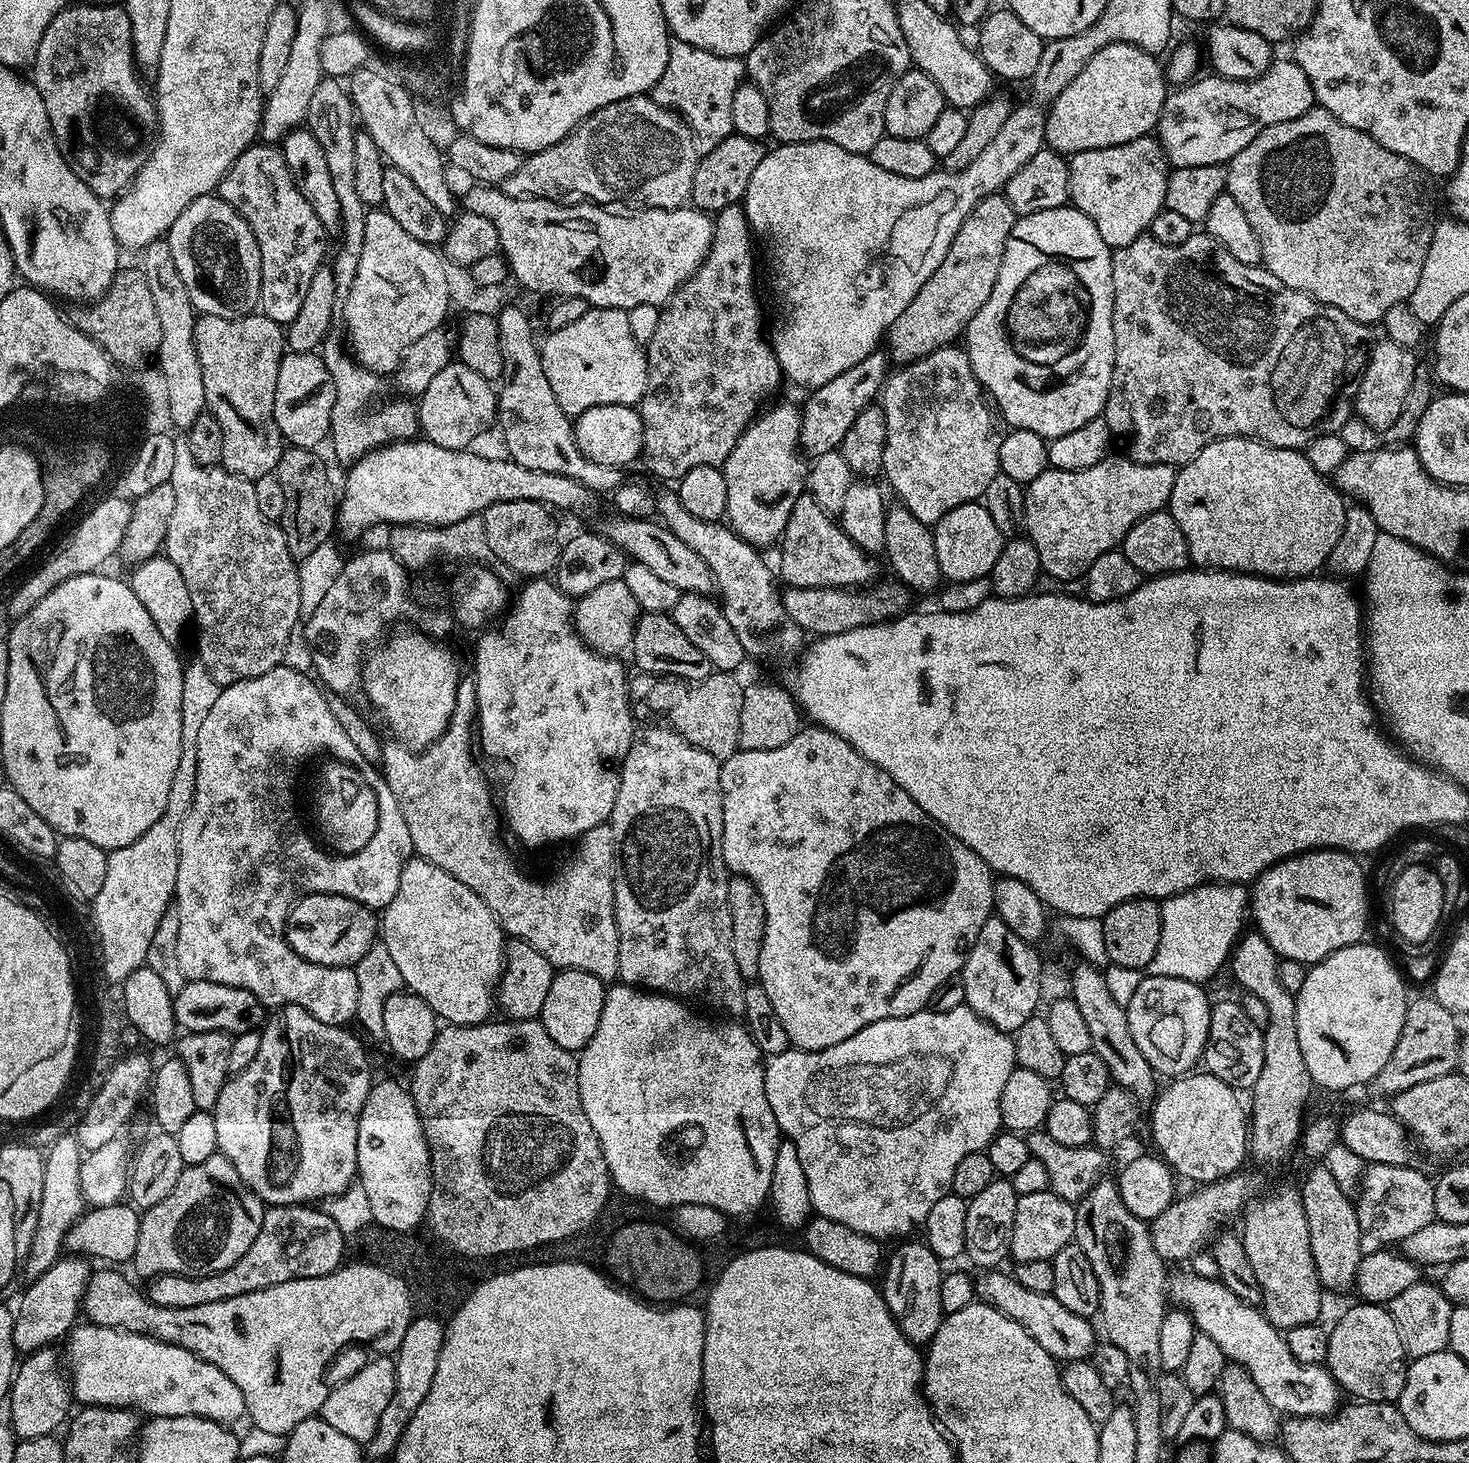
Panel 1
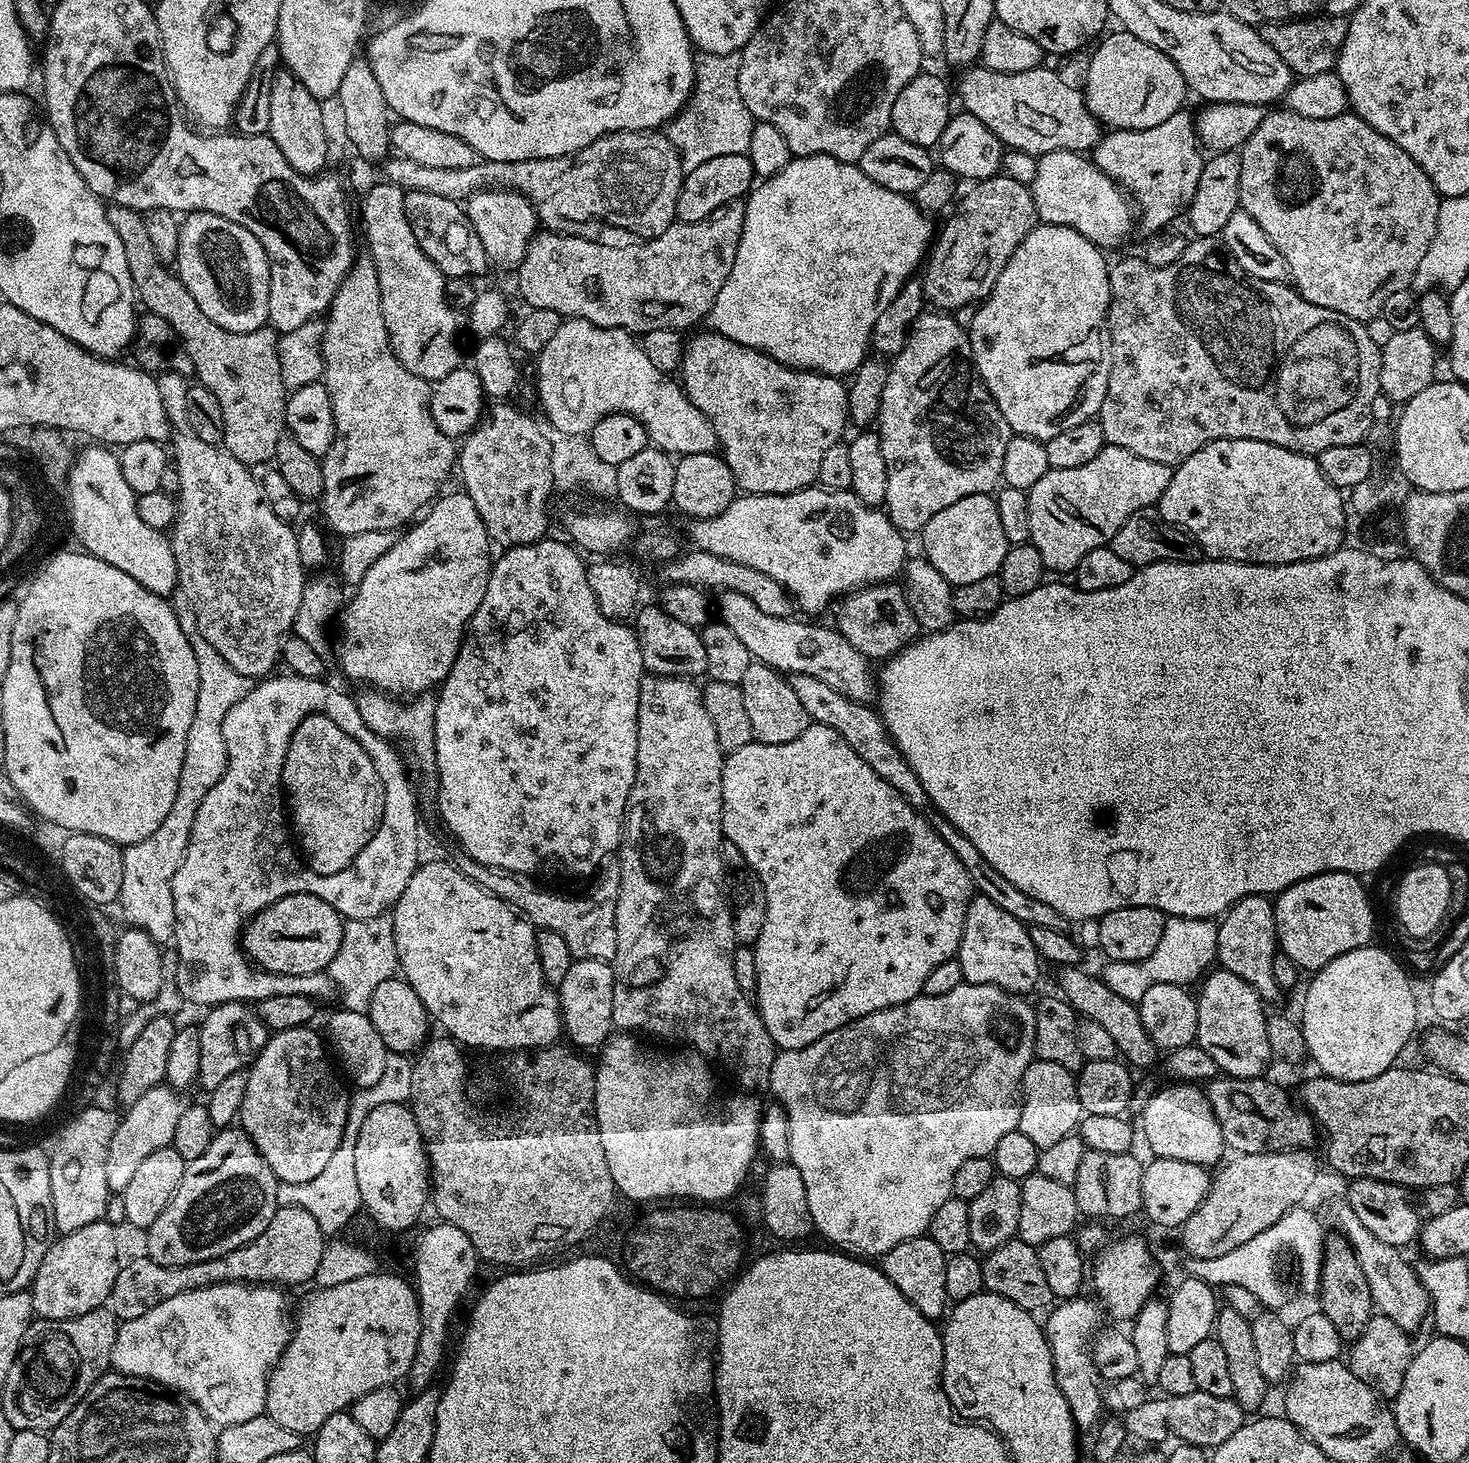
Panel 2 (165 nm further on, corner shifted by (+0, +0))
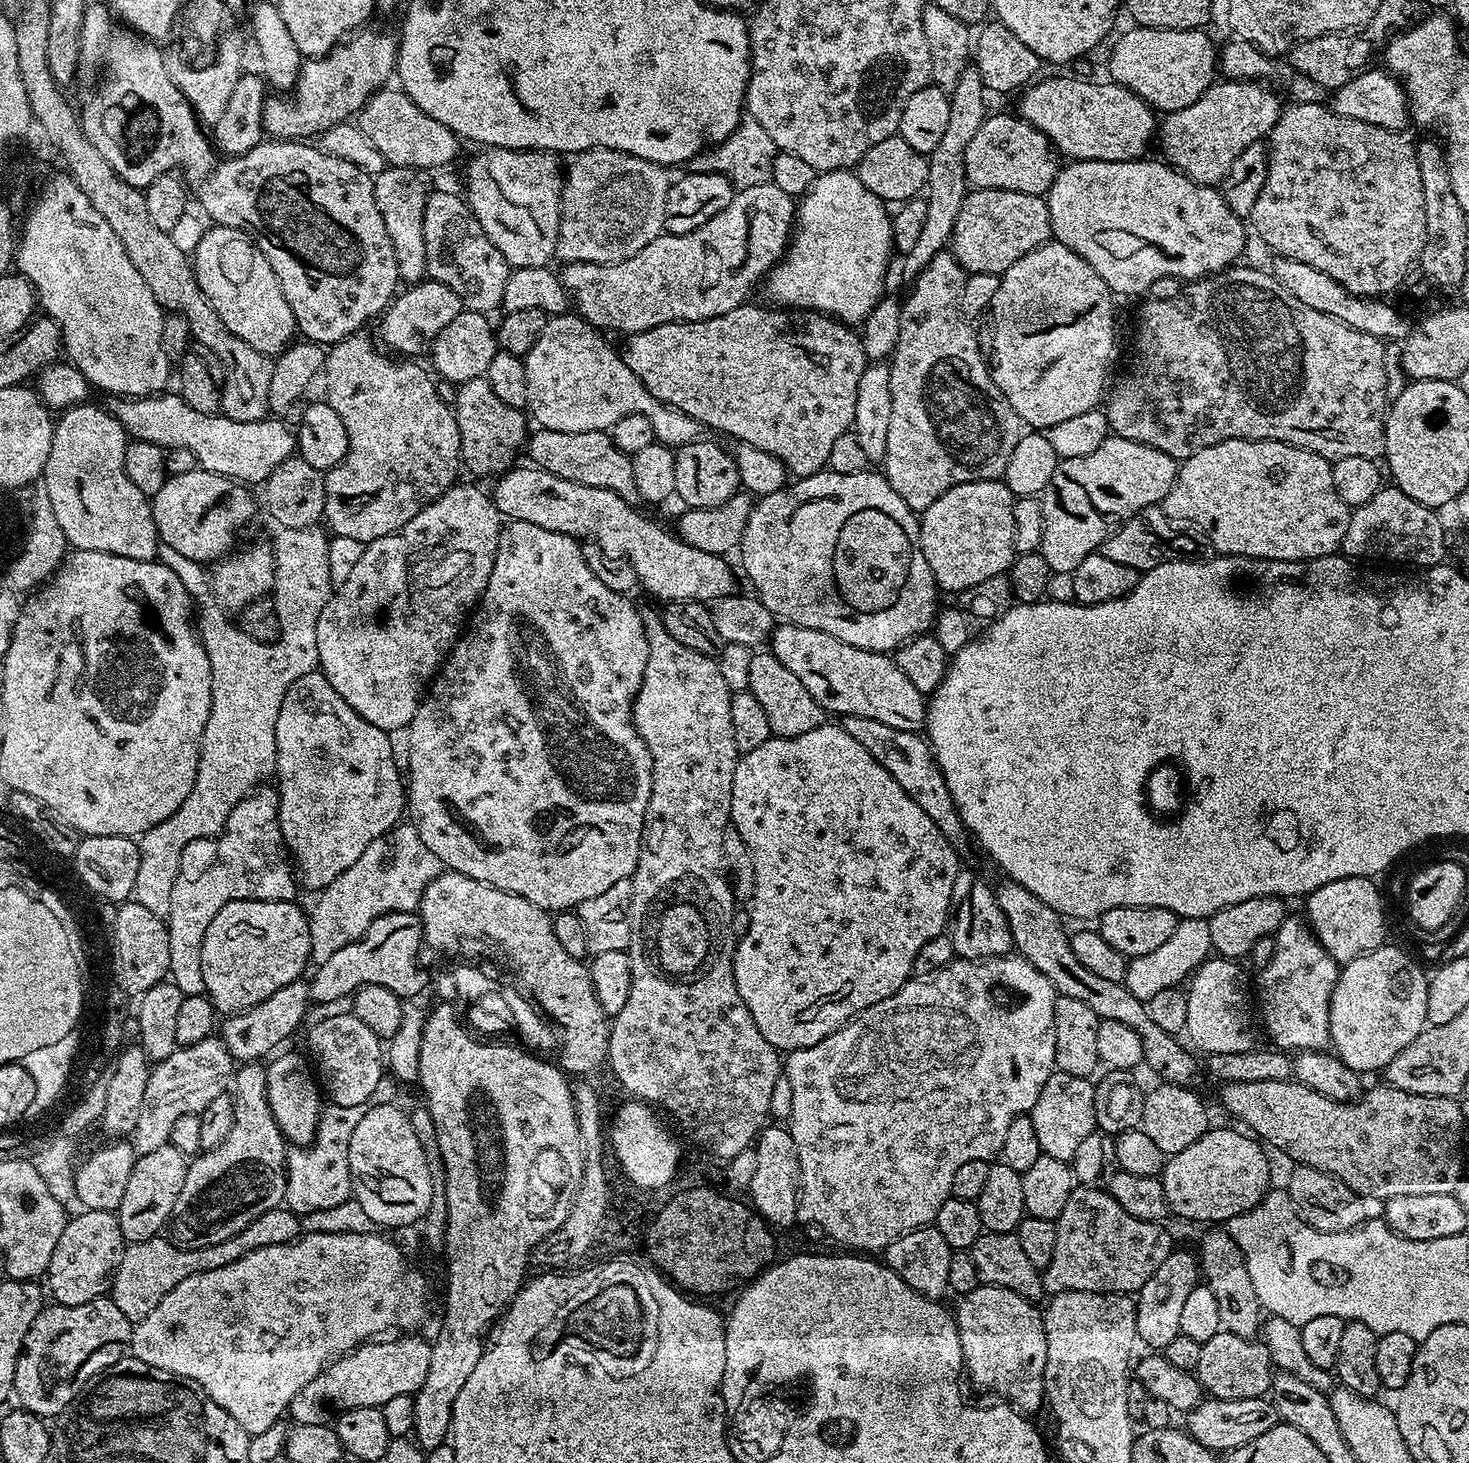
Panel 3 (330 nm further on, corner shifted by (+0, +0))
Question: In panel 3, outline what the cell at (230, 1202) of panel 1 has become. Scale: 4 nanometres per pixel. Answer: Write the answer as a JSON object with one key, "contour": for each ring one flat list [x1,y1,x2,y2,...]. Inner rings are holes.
{"contour":[[244,1062,235,1069,234,1083,230,1088,234,1102,234,1126,230,1126,230,1134,222,1146,201,1151,189,1163,186,1183,182,1185,182,1194,178,1194,178,1202,174,1202,170,1221,173,1244,182,1248,205,1248,226,1242,226,1238,234,1238,234,1234,246,1230,246,1226,250,1226,254,1218,266,1214,266,1210,274,1210,284,1204,286,1141,270,1110,266,1094,267,1073,267,1067,260,1062]]}

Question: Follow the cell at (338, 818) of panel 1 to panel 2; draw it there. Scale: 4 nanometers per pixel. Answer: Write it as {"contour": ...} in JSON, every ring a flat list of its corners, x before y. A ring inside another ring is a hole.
{"contour":[[315,712,294,730,282,778,290,828,304,863,318,874,346,870,374,838,384,809,382,778,378,778,370,754,346,734,343,724]]}

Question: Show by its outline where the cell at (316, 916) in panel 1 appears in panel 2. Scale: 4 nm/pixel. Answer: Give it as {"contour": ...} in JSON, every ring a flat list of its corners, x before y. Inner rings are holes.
{"contour":[[295,892,274,902,245,924,242,947,248,959,266,972,291,976,324,972,334,954,338,954,338,946,342,946,345,923,345,917,330,902,322,902,314,894]]}

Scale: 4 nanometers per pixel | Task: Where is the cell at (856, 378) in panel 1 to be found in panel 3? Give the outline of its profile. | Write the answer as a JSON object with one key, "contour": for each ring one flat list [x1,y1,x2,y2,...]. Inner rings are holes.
{"contour":[[975,66,962,70,962,78,950,90,950,119,938,146,934,146,928,157,928,183,926,185,926,223,922,226,917,244,909,252,903,253,905,281,911,282,931,260,951,245,954,234,954,222,958,222,958,210,962,210,962,202,968,197,970,185,966,174,966,146,978,134,978,126,986,119,984,112,984,96,986,89,982,82,982,74,978,74]]}

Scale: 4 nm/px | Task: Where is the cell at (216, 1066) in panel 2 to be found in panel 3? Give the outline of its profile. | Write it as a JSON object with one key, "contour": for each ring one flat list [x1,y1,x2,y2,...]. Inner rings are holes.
{"contour":[[303,979,295,980,266,998,266,1002,258,1002,258,1006,245,1012,231,1013,225,1019,228,1021,219,1025,218,1036,224,1041,225,1048,234,1061,260,1062,265,1059,263,1056,271,1057,283,1040,288,1040,295,1034,296,1027,303,1022,308,1008,310,1009,310,997,307,983]]}

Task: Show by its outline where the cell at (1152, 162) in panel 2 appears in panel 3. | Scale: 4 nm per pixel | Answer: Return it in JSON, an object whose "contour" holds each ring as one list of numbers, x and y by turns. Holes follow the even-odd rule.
{"contour":[[1224,78,1213,82,1198,102,1167,113,1158,124,1158,144,1160,140,1163,159,1196,184,1219,185,1230,166,1234,166,1234,158,1238,158,1246,146,1261,143,1278,122,1282,103,1268,88,1271,87,1260,82]]}

